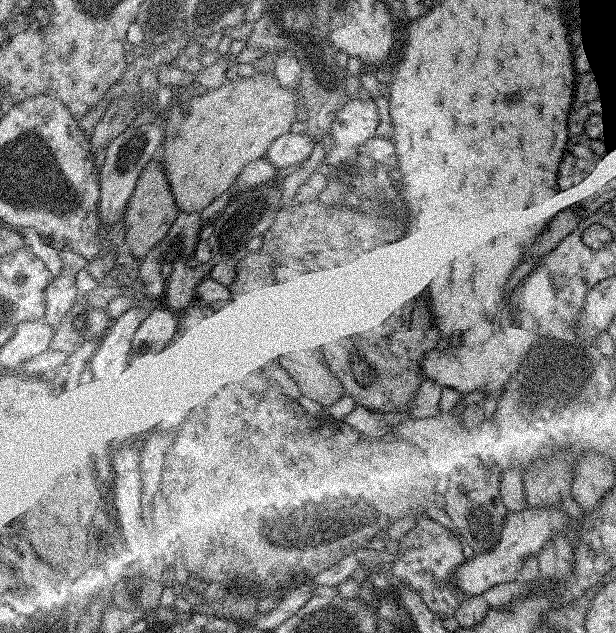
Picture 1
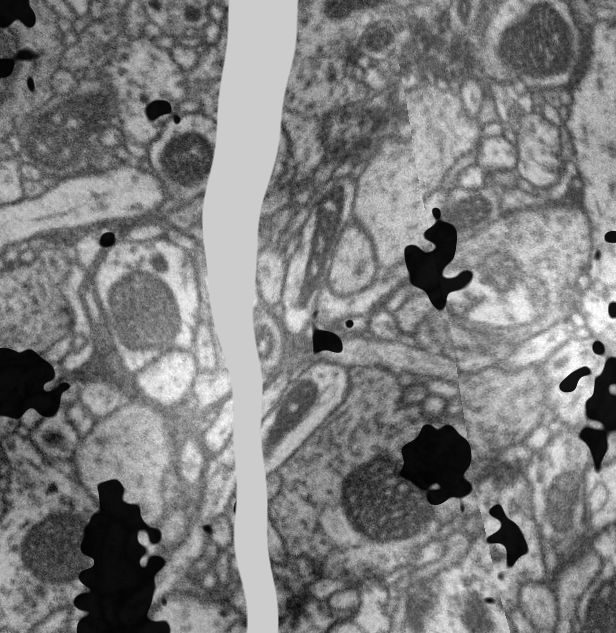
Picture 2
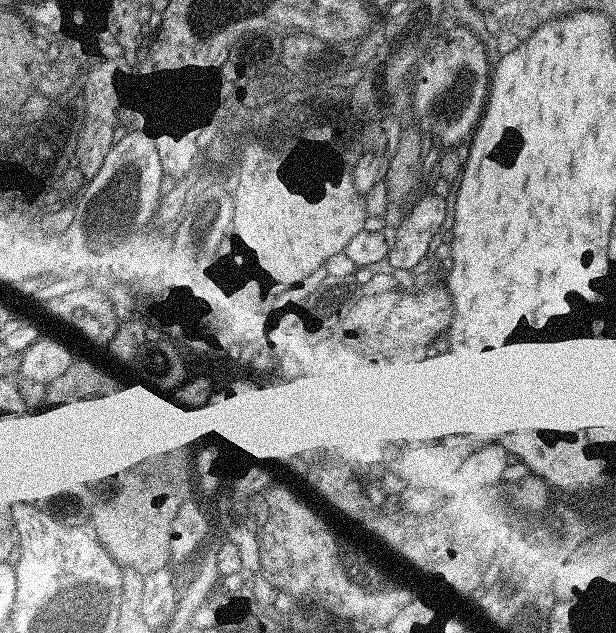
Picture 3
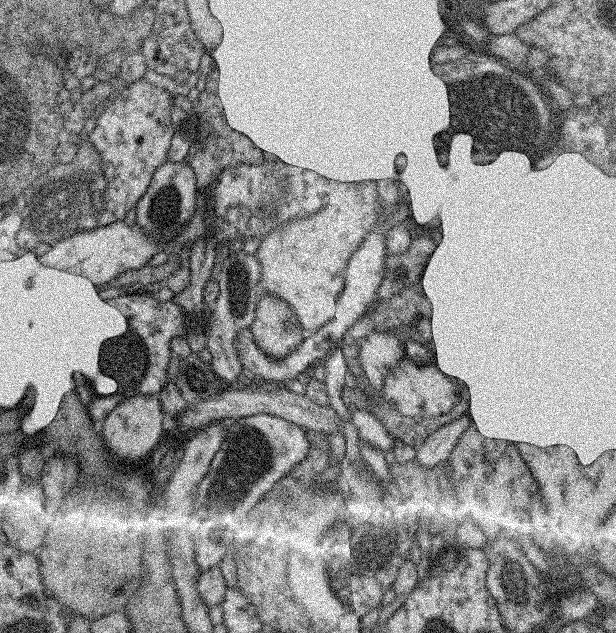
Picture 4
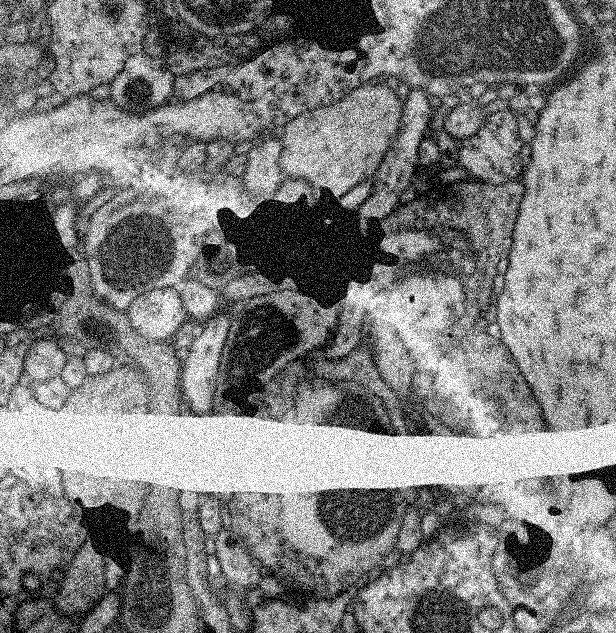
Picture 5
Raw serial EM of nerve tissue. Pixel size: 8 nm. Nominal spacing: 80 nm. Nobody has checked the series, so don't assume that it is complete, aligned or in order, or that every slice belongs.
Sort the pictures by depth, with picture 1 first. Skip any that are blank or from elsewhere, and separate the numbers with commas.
1, 3, 2, 4, 5

